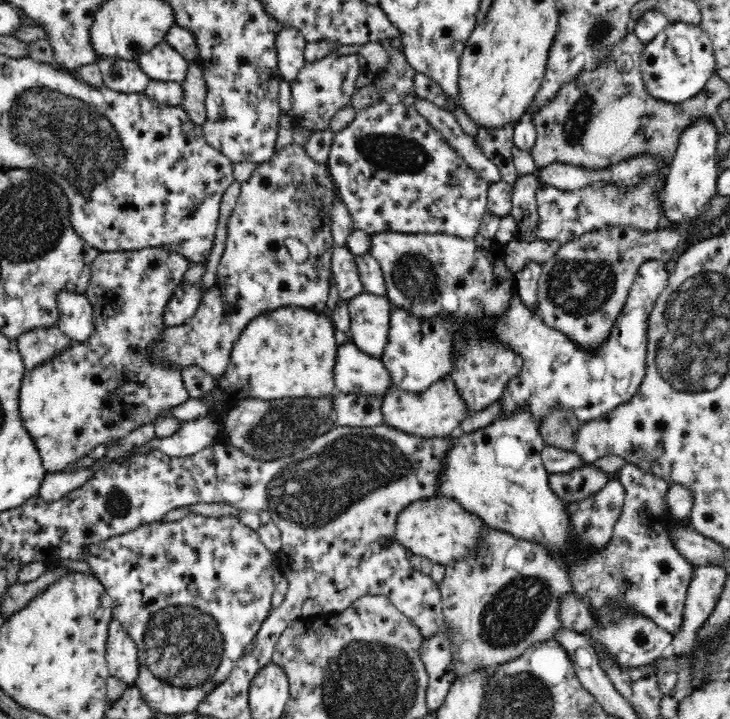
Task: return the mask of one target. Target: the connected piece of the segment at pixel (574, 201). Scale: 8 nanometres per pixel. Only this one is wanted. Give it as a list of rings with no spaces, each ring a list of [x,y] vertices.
[[[648,176],[630,192],[613,184],[596,184],[578,192],[560,192],[543,183],[536,192],[538,220],[533,232],[534,241],[556,241],[564,245],[581,234],[610,225],[628,225],[641,231],[656,229],[664,223],[662,205],[657,200],[662,194],[659,192],[662,185],[664,178],[661,176]]]

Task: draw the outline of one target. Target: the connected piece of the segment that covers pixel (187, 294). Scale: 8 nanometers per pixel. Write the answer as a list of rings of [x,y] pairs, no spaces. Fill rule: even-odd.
[[[180,284],[174,290],[174,296],[166,308],[164,319],[169,326],[184,326],[188,324],[202,302],[202,296],[198,290],[199,284],[192,287],[184,287]]]

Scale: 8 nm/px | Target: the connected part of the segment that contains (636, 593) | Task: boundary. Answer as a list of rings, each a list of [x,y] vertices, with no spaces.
[[[528,405],[517,406],[509,415],[504,415],[496,422],[456,437],[454,448],[446,458],[446,474],[442,476],[438,496],[456,499],[462,507],[478,514],[489,528],[507,532],[526,542],[533,542],[541,546],[556,562],[561,562],[561,566],[565,566],[572,590],[579,598],[588,600],[587,607],[594,621],[600,618],[600,612],[606,606],[613,606],[617,610],[627,610],[647,618],[660,627],[678,631],[693,564],[673,547],[667,535],[674,526],[688,527],[690,524],[688,518],[676,521],[668,512],[664,496],[669,485],[653,474],[646,474],[637,466],[626,463],[624,468],[619,470],[619,481],[626,489],[626,501],[620,519],[613,528],[611,539],[604,546],[584,549],[572,529],[568,502],[558,497],[549,487],[549,474],[541,461],[540,451],[543,447],[539,424],[532,415],[532,409]]]

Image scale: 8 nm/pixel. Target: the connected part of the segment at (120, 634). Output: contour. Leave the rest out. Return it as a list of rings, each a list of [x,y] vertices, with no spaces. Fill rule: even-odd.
[[[112,619],[108,628],[106,660],[109,676],[117,678],[128,687],[136,685],[140,661],[138,648],[122,625]]]

